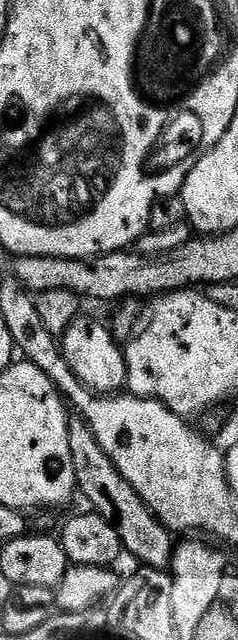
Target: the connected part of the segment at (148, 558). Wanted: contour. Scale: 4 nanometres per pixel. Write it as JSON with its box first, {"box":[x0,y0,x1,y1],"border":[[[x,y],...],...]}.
{"box":[67,414,177,571],"border":[[[72,414],[67,420],[69,425],[69,453],[73,453],[73,469],[75,470],[75,485],[80,496],[84,495],[88,499],[90,510],[96,515],[105,517],[117,529],[117,537],[121,537],[123,550],[128,556],[132,555],[136,559],[136,564],[152,567],[158,571],[167,571],[171,565],[171,557],[175,554],[177,546],[172,532],[167,526],[153,514],[145,505],[145,501],[121,477],[117,465],[101,449],[97,437],[93,435],[93,429],[83,420],[79,414]]]}

